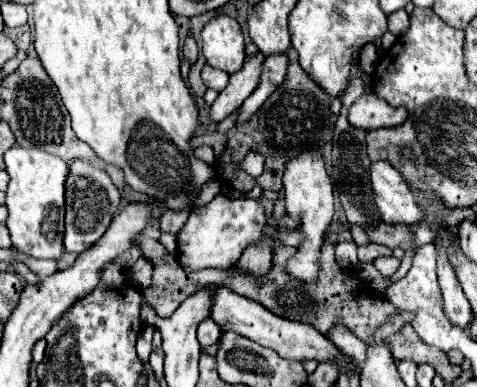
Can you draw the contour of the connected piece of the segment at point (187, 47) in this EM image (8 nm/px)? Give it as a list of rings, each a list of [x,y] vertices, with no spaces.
[[[189,32],[189,34],[187,34],[187,38],[185,38],[183,54],[185,54],[185,58],[189,58],[189,62],[191,62],[191,64],[197,60],[197,54],[199,54],[199,52],[197,52],[197,40],[195,40],[193,32]]]

